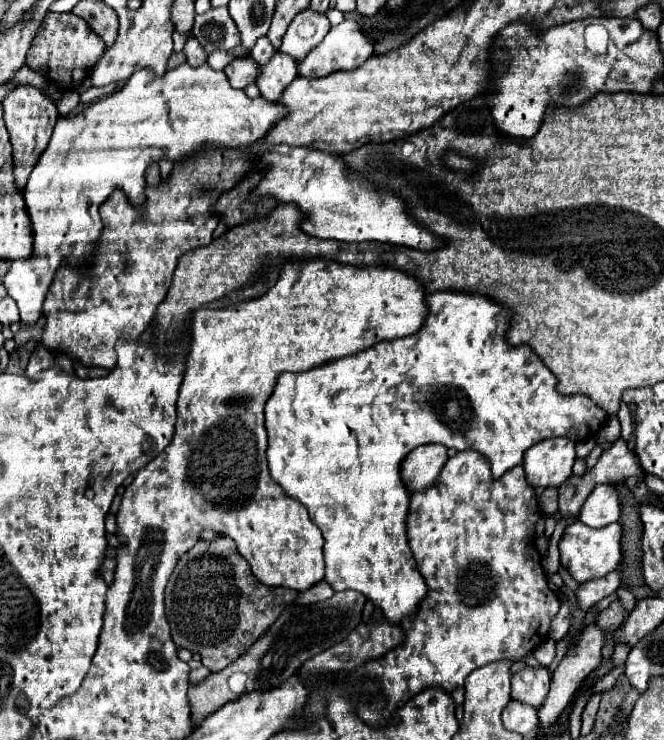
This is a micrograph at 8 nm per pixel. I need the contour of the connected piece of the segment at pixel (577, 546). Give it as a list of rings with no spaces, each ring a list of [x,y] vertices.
[[[576,521],[566,527],[560,539],[560,563],[568,567],[570,575],[578,583],[604,577],[610,571],[616,571],[616,567],[620,565],[620,559],[622,559],[620,541],[622,541],[622,527],[618,523],[606,525],[602,529],[592,529],[592,527],[586,527],[582,521]]]

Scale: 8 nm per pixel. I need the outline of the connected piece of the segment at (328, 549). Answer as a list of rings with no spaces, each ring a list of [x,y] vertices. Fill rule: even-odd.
[[[454,291],[430,293],[430,295],[426,295],[426,305],[428,305],[428,313],[424,317],[420,331],[416,331],[414,335],[392,339],[392,341],[380,341],[374,347],[368,347],[366,351],[360,351],[360,353],[354,353],[354,355],[348,355],[348,357],[342,357],[342,359],[336,359],[330,363],[322,363],[322,365],[318,365],[310,371],[304,371],[304,373],[282,373],[276,381],[276,387],[274,387],[268,403],[266,403],[266,409],[264,409],[266,431],[268,431],[268,451],[266,453],[268,453],[270,475],[284,489],[286,495],[300,501],[308,509],[310,519],[320,527],[324,541],[326,541],[324,543],[324,561],[326,561],[324,579],[326,579],[326,583],[336,593],[348,591],[348,589],[362,593],[376,607],[380,607],[384,617],[394,625],[400,625],[402,619],[416,615],[418,607],[422,605],[422,599],[426,599],[426,581],[422,579],[422,573],[418,571],[418,567],[414,563],[414,555],[412,555],[412,551],[408,547],[408,539],[406,539],[406,519],[410,513],[408,507],[410,507],[412,493],[408,487],[404,487],[404,481],[400,477],[400,467],[410,451],[414,451],[416,447],[426,445],[426,443],[440,443],[444,447],[452,447],[458,451],[478,451],[480,455],[484,455],[490,461],[490,471],[492,471],[494,479],[498,479],[508,469],[522,463],[524,451],[528,447],[532,447],[534,443],[548,439],[548,437],[568,437],[576,443],[586,441],[586,439],[594,439],[608,419],[606,411],[602,411],[602,407],[594,405],[590,397],[558,393],[554,375],[538,359],[538,355],[532,349],[528,349],[528,345],[514,347],[506,341],[506,329],[508,329],[506,319],[510,319],[510,311],[506,311],[502,305],[498,307],[498,303],[494,303],[492,299],[480,297],[480,295],[464,295],[464,293],[454,293]],[[318,511],[330,511],[328,521],[318,521]]]

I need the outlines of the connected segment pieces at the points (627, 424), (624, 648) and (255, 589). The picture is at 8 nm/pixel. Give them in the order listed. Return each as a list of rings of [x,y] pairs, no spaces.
[[[622,403],[622,405],[620,405],[620,411],[618,411],[618,415],[616,415],[616,417],[620,419],[624,441],[628,441],[628,439],[630,439],[630,435],[632,435],[632,411],[630,411],[630,405]]]
[[[617,644],[614,646],[611,661],[614,663],[615,667],[622,665],[626,661],[629,651],[630,647],[627,644]]]
[[[230,537],[210,543],[200,539],[182,555],[166,585],[166,617],[176,647],[202,655],[202,665],[210,671],[222,671],[246,653],[294,599],[294,589],[258,583]]]

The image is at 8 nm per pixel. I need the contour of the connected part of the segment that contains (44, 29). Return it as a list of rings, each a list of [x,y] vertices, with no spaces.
[[[50,11],[44,17],[42,27],[36,31],[36,37],[26,55],[26,65],[32,67],[34,71],[46,67],[58,89],[74,91],[92,73],[92,69],[98,63],[98,59],[102,57],[102,53],[104,53],[104,43],[90,31],[90,27],[86,25],[84,19],[78,19],[70,11],[68,13]]]

